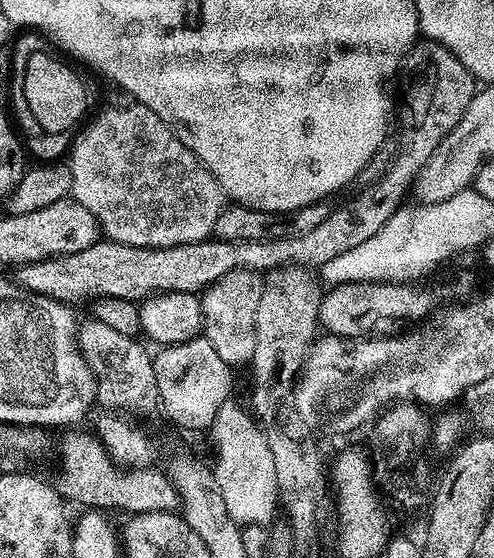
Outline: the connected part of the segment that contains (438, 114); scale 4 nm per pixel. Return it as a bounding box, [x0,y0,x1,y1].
[16,38,476,305]

